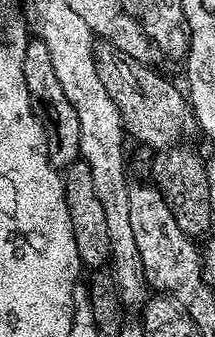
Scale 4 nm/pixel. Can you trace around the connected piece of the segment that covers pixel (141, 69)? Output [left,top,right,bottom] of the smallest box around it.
[95,40,197,151]

